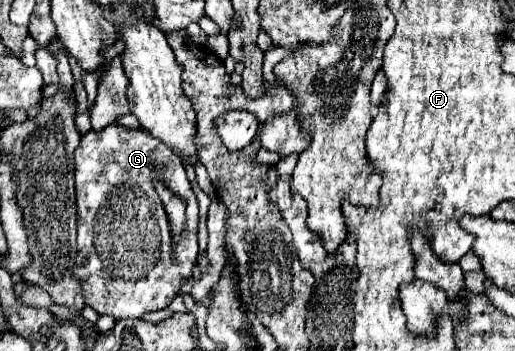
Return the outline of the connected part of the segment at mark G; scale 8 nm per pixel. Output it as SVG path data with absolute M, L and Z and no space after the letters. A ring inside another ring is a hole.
M109 125L101 131L89 131L81 135L81 143L75 151L75 191L77 191L77 259L73 275L79 279L85 303L93 307L99 315L111 315L115 319L143 317L151 311L167 309L181 287L193 277L195 259L199 253L197 245L197 225L199 207L193 187L187 179L181 159L153 137L145 129L127 129L121 125ZM155 181L163 181L165 187L187 201L187 221L179 243L173 241L169 217L165 205L155 191ZM117 239L109 253L103 253L103 241Z

